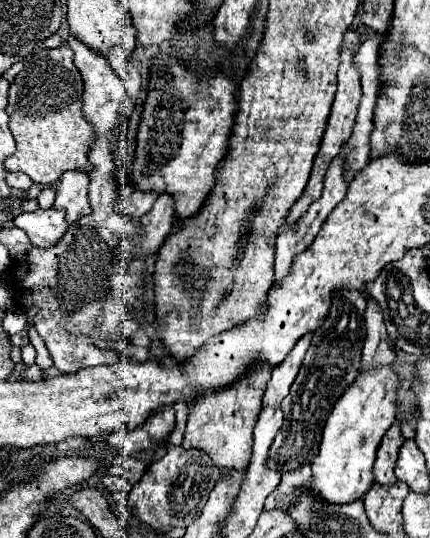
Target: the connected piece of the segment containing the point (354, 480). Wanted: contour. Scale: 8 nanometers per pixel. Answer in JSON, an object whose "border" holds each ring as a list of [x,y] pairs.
{"border":[[[393,366],[359,372],[355,384],[335,402],[323,430],[319,454],[313,460],[313,476],[307,488],[327,504],[351,504],[363,500],[373,484],[373,462],[385,432],[395,422],[397,374]]]}

